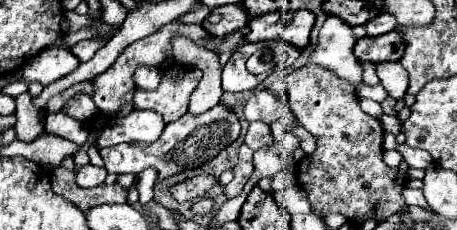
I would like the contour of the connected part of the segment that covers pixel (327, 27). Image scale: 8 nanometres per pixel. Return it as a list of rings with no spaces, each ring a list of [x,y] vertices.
[[[328,16],[320,28],[318,44],[310,52],[308,62],[334,72],[338,78],[356,88],[362,84],[362,66],[352,56],[354,40],[356,36],[352,34],[352,28],[348,24],[344,24],[336,16]]]

